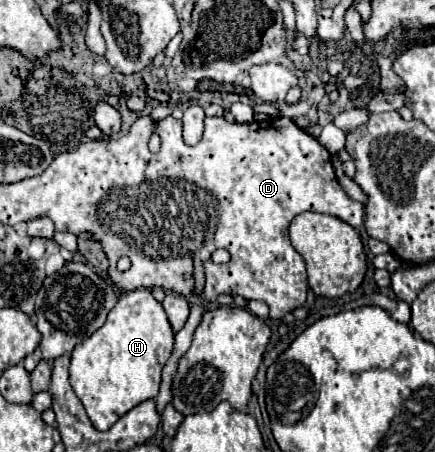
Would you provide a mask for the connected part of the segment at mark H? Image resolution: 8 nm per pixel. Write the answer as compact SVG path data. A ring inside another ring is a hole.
M148 289L122 293L104 327L84 339L70 361L70 385L98 431L108 431L118 417L142 401L156 399L160 375L172 349L174 331L162 303Z

